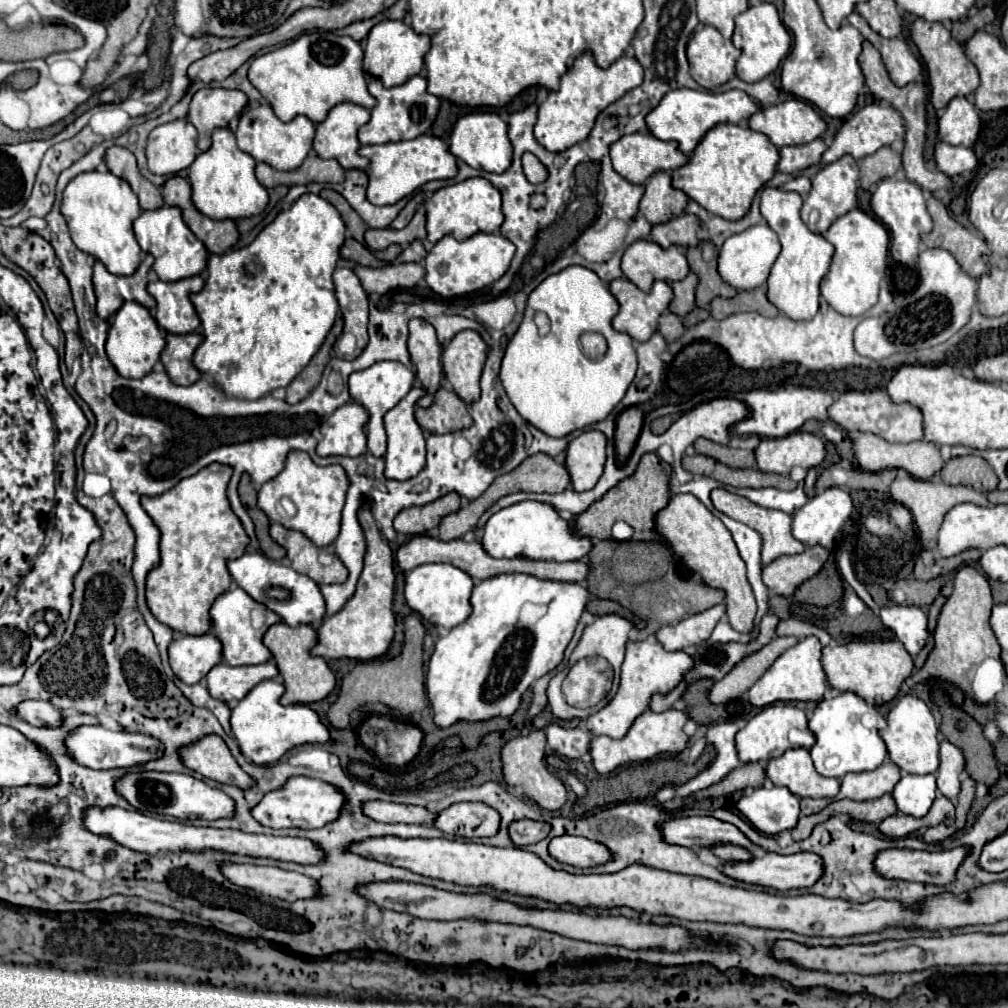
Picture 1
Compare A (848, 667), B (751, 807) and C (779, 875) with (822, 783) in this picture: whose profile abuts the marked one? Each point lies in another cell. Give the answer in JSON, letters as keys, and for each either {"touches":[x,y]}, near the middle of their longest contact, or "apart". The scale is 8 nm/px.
{"A":"apart","B":{"touches":[784,787]},"C":"apart"}

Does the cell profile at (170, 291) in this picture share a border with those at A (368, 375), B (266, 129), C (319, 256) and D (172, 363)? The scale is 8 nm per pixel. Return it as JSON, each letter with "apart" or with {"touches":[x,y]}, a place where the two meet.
{"A":"apart","B":"apart","C":{"touches":[193,303]},"D":{"touches":[182,333]}}

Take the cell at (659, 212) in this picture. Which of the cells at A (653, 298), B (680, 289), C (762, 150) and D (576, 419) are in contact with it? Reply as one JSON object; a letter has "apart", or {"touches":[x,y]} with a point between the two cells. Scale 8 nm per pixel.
{"A":"apart","B":"apart","C":{"touches":[677,188]},"D":"apart"}

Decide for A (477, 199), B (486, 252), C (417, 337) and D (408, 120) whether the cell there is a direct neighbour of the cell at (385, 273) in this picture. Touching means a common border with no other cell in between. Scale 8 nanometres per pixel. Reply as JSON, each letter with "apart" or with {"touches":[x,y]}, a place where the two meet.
{"A":"apart","B":{"touches":[424,271]},"C":"apart","D":"apart"}

